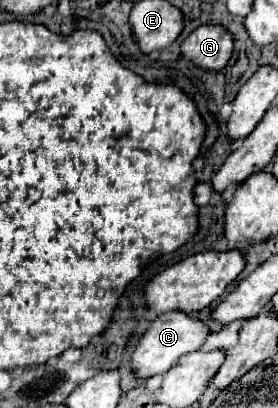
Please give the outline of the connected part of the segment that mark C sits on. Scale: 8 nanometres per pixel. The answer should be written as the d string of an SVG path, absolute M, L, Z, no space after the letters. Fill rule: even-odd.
M168 312L158 316L148 330L144 332L144 336L138 340L130 366L132 366L132 374L140 380L146 380L154 374L162 374L166 372L166 368L170 368L172 364L176 364L176 360L188 352L194 352L200 348L200 344L206 340L208 336L208 328L206 324L202 324L200 320L196 320L194 316L186 316L184 312Z

